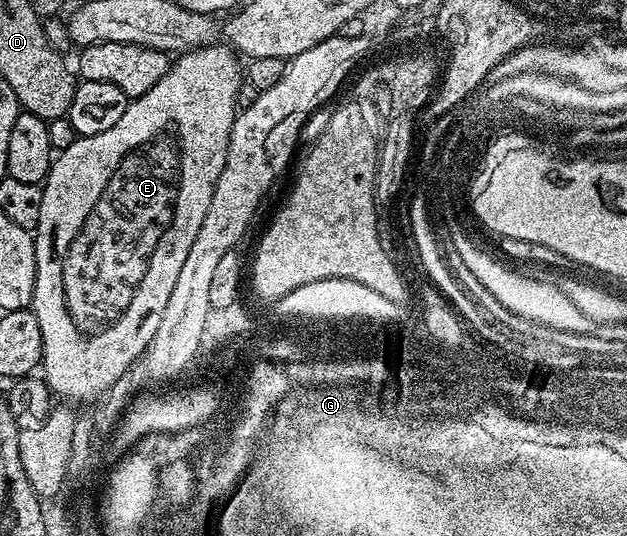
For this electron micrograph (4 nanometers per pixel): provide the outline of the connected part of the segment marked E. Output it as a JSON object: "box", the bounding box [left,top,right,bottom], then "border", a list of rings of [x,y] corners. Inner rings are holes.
{"box":[30,45,242,404],"border":[[[227,45],[199,46],[196,50],[185,50],[169,65],[166,76],[150,88],[141,98],[133,98],[115,126],[98,135],[77,137],[65,150],[55,155],[52,169],[42,183],[41,216],[34,229],[37,258],[37,276],[30,309],[42,328],[42,379],[53,395],[61,394],[72,402],[87,404],[95,400],[106,388],[126,372],[130,360],[150,344],[154,332],[162,324],[166,303],[178,284],[178,272],[190,253],[190,244],[206,220],[206,208],[210,208],[210,196],[214,196],[214,184],[222,176],[226,164],[232,125],[238,113],[236,97],[242,83],[242,66],[236,63],[237,55]]]}

